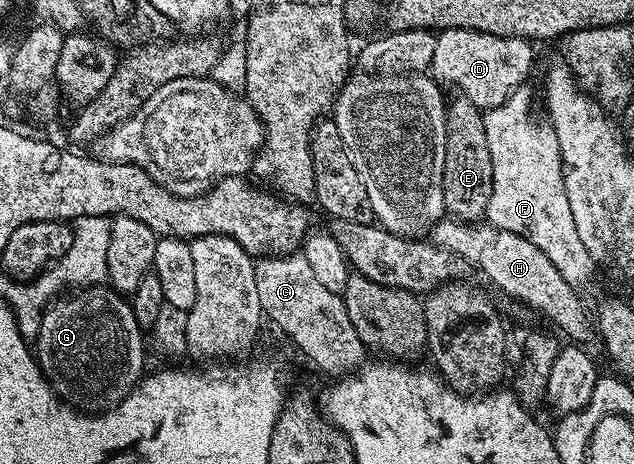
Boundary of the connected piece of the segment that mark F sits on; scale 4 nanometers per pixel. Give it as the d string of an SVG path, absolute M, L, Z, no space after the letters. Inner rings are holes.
M528 85L520 86L505 101L505 118L509 118L505 130L489 122L487 142L493 142L493 191L485 218L499 229L525 237L551 260L567 284L581 288L589 273L595 270L595 263L587 248L583 248L579 232L575 232L575 216L571 216L571 204L567 204L559 140L552 125L540 126L528 114L529 89ZM533 146L537 146L541 154L529 154Z

